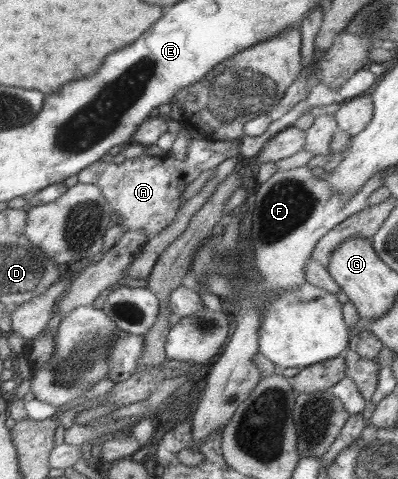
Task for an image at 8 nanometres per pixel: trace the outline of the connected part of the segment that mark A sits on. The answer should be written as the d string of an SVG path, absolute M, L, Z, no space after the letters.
M168 123L168 132L174 137L180 130L188 132L189 141L185 158L177 160L173 156L142 155L135 159L125 158L121 164L94 161L77 173L79 183L97 186L108 204L118 216L118 225L124 231L142 231L147 240L169 227L184 204L180 195L188 182L197 178L201 171L216 167L229 156L239 156L240 139L227 141L207 139L192 134L183 123Z

